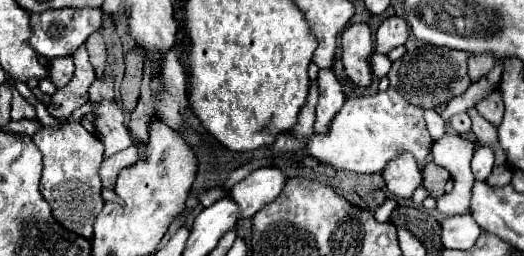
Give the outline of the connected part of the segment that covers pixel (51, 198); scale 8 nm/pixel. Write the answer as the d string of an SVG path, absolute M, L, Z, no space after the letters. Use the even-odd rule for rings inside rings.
M66 121L60 127L40 127L32 135L34 145L44 157L44 173L40 181L42 195L52 207L54 217L72 233L78 233L86 239L92 239L92 225L96 215L104 207L102 199L102 181L98 175L100 163L104 159L102 141L88 133L80 123Z

